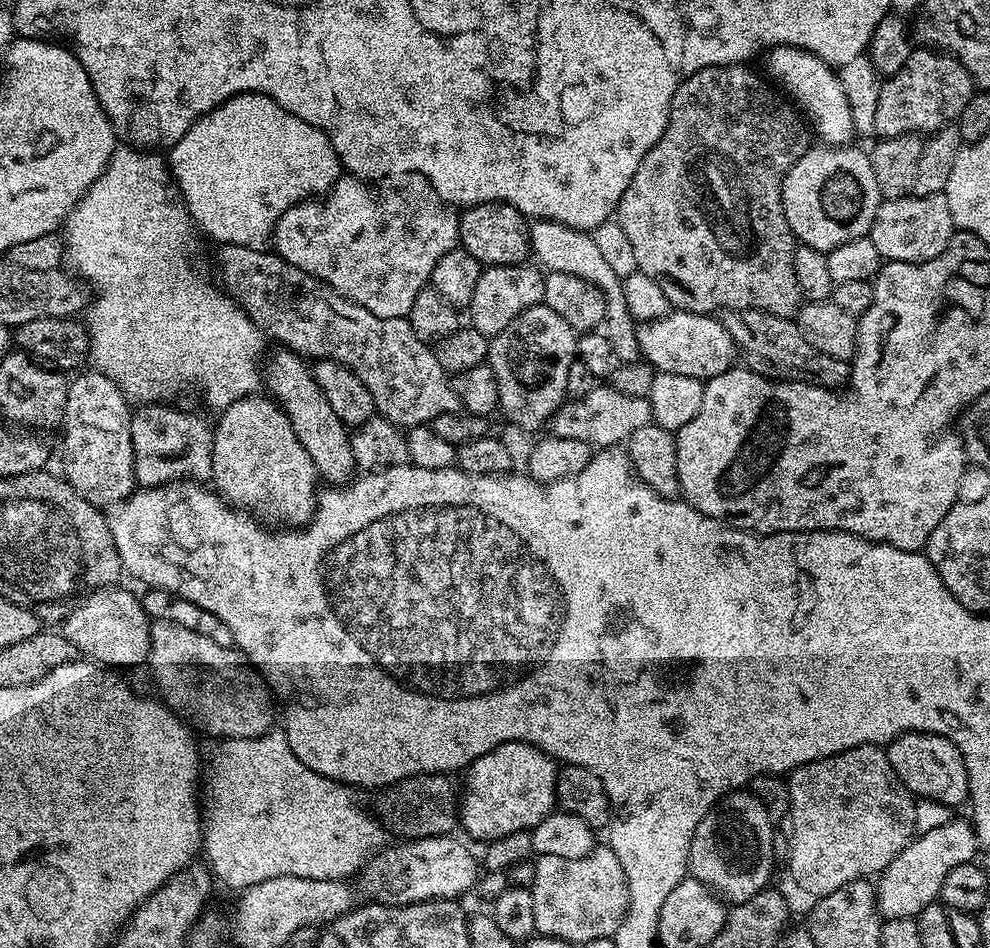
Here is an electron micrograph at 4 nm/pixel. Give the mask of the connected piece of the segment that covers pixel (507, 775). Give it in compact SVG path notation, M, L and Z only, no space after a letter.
M511 740L482 754L468 765L466 775L458 800L458 824L476 840L489 842L516 831L527 832L557 807L557 761L523 740Z

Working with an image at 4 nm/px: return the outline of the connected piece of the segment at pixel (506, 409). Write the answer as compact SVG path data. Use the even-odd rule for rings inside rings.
M535 304L530 310L518 314L506 330L491 337L488 342L487 363L498 378L499 411L512 424L536 432L547 425L552 415L568 396L566 373L578 358L576 341L578 333L566 326L554 310L545 304Z

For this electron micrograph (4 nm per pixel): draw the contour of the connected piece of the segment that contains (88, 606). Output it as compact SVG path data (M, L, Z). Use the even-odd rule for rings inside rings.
M120 587L97 588L87 593L62 621L63 636L71 646L76 648L81 657L113 670L136 668L139 664L143 665L147 661L150 650L150 630L152 629L146 610L140 605L140 596Z

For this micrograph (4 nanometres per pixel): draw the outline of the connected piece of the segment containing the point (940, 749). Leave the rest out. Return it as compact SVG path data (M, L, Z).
M907 732L891 740L886 745L888 761L904 783L904 789L913 797L930 799L942 803L951 810L958 809L960 803L968 800L968 775L958 746L945 736L933 732Z

